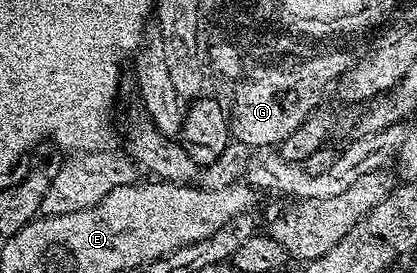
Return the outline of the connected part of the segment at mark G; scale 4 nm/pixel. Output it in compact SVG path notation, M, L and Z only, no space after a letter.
M344 53L315 55L301 62L292 62L283 70L280 66L264 66L239 83L230 106L231 137L249 148L279 147L295 129L311 117L328 89L335 87L348 71L350 58Z

